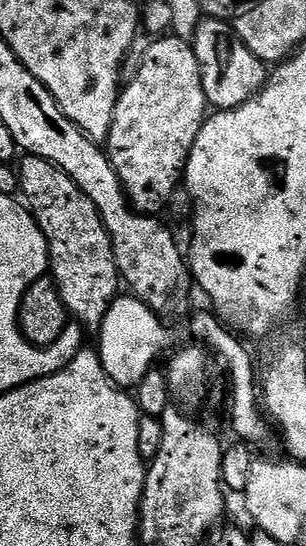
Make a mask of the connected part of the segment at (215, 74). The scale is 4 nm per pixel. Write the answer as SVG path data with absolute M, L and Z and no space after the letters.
M204 18L199 23L193 47L201 66L201 82L205 86L207 102L212 109L226 110L241 106L253 99L267 83L268 65L251 53L249 46L241 42L234 27L226 20Z

